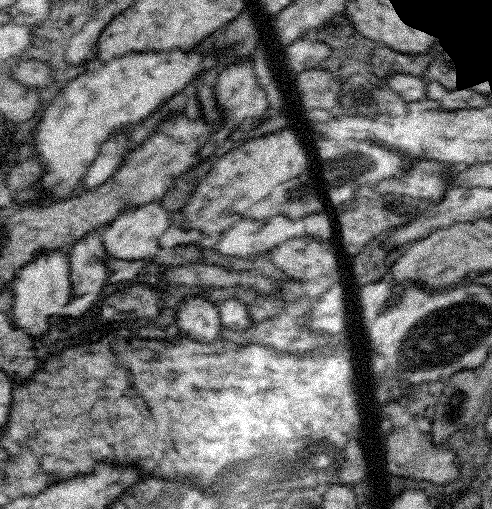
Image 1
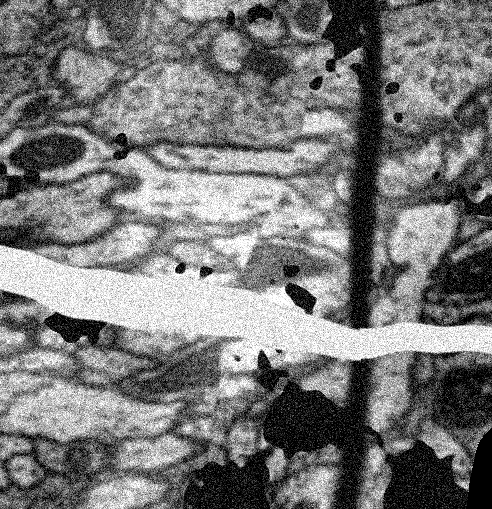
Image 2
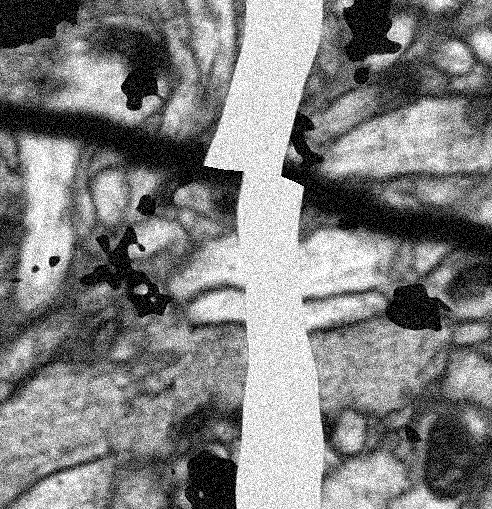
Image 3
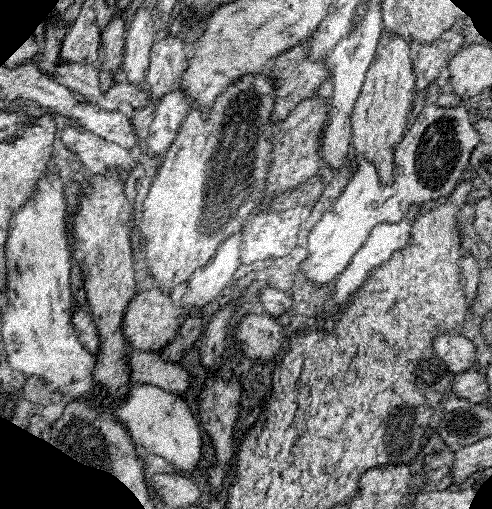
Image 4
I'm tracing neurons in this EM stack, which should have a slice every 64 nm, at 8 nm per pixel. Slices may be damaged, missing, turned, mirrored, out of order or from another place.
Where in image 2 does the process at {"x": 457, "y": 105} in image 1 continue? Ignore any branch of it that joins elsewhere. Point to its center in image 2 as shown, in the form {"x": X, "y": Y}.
{"x": 5, "y": 445}

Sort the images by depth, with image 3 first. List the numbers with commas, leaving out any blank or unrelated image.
3, 2, 4, 1

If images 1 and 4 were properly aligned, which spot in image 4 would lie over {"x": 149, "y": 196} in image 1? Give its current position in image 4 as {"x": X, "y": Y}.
{"x": 130, "y": 298}

